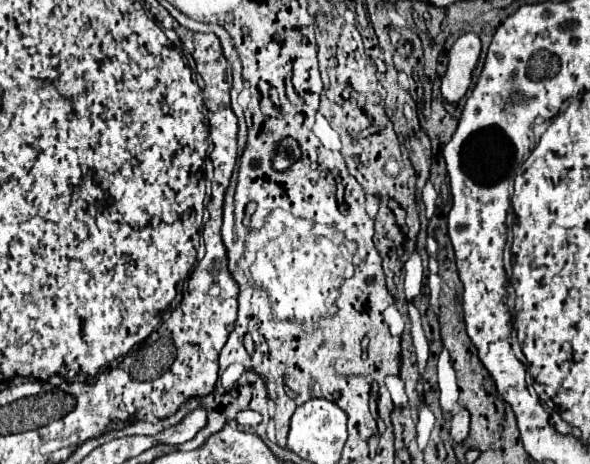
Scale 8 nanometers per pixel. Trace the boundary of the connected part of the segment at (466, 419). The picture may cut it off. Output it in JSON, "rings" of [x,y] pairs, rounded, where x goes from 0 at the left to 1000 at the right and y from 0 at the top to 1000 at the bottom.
{"rings":[[[790,881],[776,886],[766,903],[766,920],[763,920],[763,942],[773,950],[773,955],[786,955],[790,942],[793,942],[793,929],[797,929],[797,894]]]}

